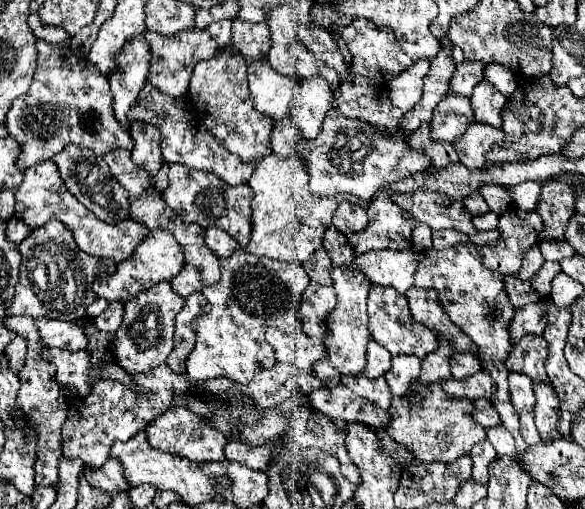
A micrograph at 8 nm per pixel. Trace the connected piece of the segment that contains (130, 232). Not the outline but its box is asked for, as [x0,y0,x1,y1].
[16,161,148,261]

